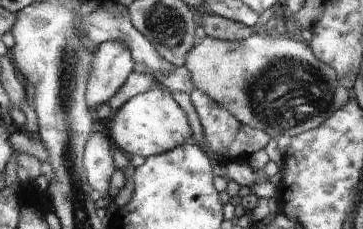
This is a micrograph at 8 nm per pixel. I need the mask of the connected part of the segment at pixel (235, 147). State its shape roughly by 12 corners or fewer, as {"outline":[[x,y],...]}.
{"outline":[[207,92],[189,94],[207,151],[219,163],[248,158],[271,137],[247,127]]}

